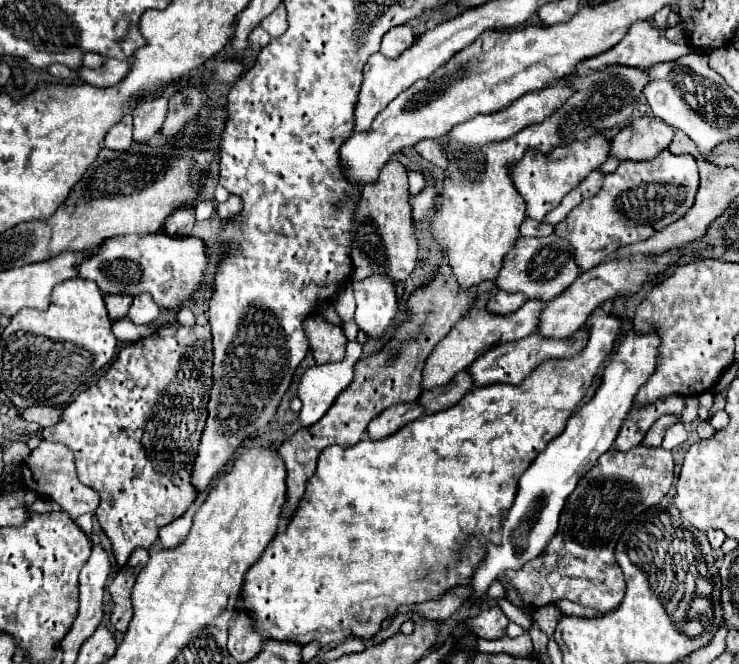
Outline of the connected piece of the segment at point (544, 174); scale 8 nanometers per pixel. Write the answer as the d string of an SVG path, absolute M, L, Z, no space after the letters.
M594 134L588 142L572 144L574 150L570 150L570 146L564 144L554 148L550 154L542 154L540 150L526 150L518 162L512 162L508 166L512 182L526 202L526 216L534 220L544 220L544 216L550 210L554 210L560 204L560 200L570 190L574 190L592 170L596 170L610 154L610 140L604 134Z

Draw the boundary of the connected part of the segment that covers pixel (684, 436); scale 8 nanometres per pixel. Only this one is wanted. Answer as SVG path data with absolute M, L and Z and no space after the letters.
M676 424L676 426L672 426L672 428L666 432L666 436L664 436L664 448L672 450L672 448L680 446L680 444L686 442L686 440L688 440L688 432L686 432L684 424Z

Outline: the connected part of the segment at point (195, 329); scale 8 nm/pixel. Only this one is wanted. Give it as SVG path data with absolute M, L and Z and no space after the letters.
M170 322L168 326L160 326L156 334L148 336L148 338L140 338L128 346L124 346L116 360L110 364L110 368L104 372L104 376L96 382L96 386L90 386L88 390L84 390L72 404L68 404L64 408L64 418L56 424L56 426L50 426L50 428L44 428L42 430L42 438L44 440L50 440L50 442L58 442L58 444L64 444L68 446L74 456L76 456L76 468L78 468L78 476L80 480L94 488L98 494L100 494L100 506L96 510L96 518L104 530L104 534L110 538L112 542L112 550L114 550L114 556L116 556L116 564L118 568L122 568L130 554L136 550L136 548L146 548L150 550L156 540L158 540L158 530L170 522L174 522L176 518L180 518L188 508L190 504L196 500L196 488L192 486L190 482L190 474L192 474L192 466L194 466L194 460L198 456L198 444L200 444L200 436L204 432L204 426L206 426L206 416L208 416L208 400L210 400L210 388L212 388L212 334L210 334L210 326L182 326L178 322Z

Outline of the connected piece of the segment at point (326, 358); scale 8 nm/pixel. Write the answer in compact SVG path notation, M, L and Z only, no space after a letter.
M310 316L304 322L304 330L316 362L336 362L344 358L346 336L340 326L334 326L320 316Z

